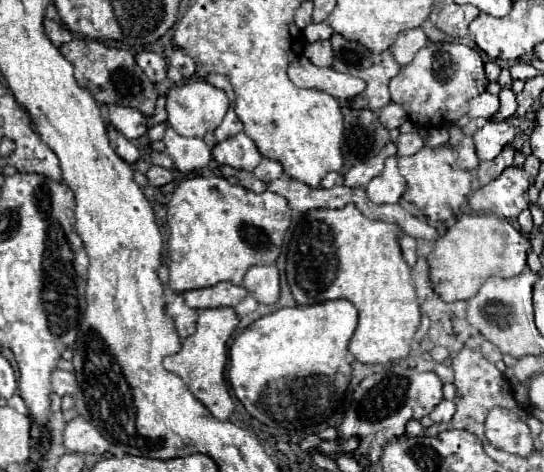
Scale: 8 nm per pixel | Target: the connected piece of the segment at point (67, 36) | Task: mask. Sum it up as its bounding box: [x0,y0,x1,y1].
[44,18,74,46]

